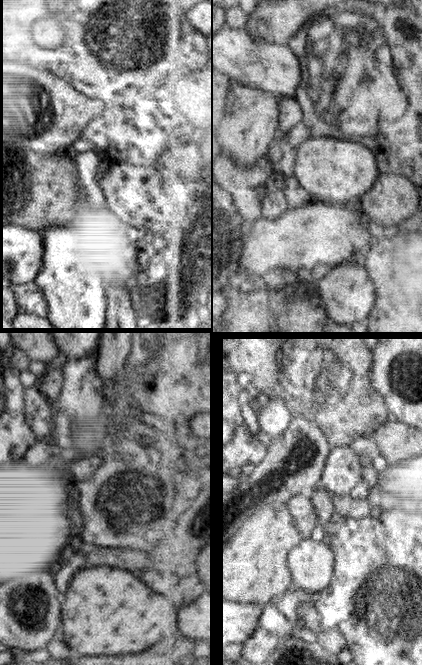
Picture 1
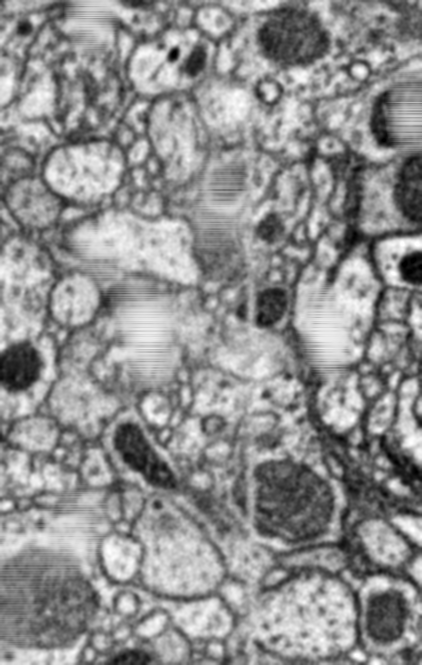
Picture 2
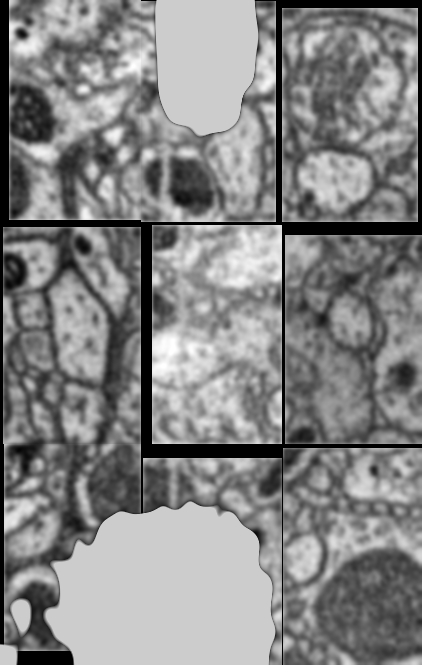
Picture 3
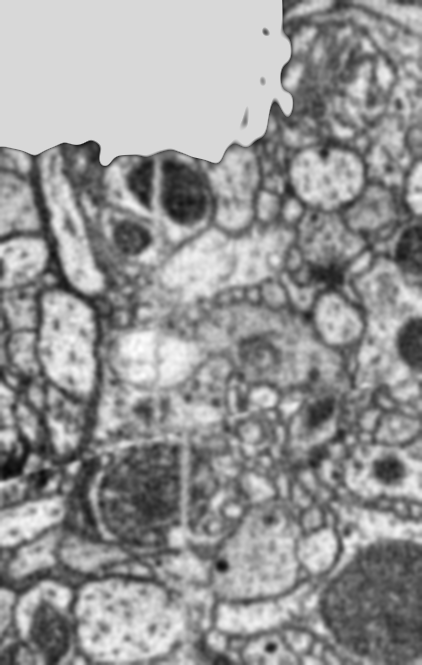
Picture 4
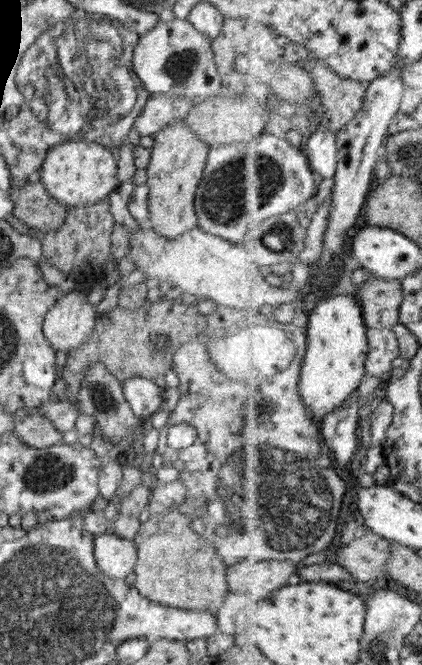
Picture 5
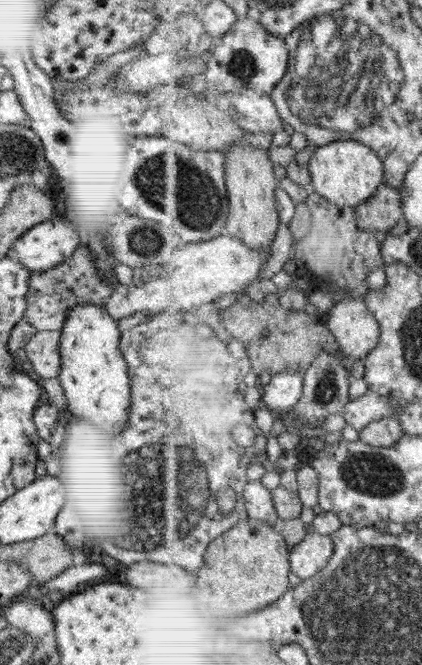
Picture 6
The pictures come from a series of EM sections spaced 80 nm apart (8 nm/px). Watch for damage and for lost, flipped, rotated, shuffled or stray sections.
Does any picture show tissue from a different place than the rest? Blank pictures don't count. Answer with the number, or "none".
none

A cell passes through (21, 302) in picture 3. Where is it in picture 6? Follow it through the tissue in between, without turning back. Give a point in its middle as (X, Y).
(50, 295)

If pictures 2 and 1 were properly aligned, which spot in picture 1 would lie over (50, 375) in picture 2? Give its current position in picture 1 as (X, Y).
(383, 381)

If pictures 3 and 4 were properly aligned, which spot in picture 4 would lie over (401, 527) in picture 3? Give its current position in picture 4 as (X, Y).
(414, 519)

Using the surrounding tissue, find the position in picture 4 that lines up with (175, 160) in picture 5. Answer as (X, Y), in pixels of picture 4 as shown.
(232, 164)

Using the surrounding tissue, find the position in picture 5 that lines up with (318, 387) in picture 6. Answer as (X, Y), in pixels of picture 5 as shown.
(103, 387)

